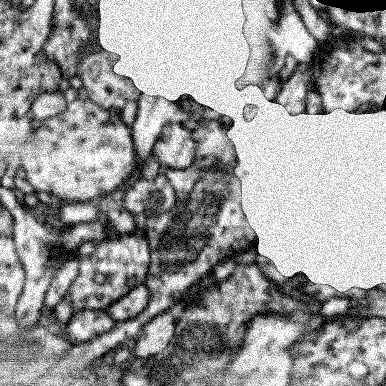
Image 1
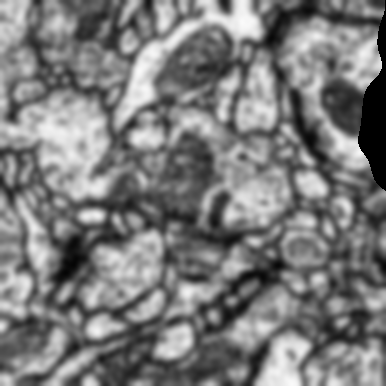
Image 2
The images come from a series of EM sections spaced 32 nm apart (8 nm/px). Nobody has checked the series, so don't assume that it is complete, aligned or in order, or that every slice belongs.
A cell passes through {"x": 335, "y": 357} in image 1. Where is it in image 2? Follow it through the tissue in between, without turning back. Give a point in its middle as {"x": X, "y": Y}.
{"x": 344, "y": 382}

